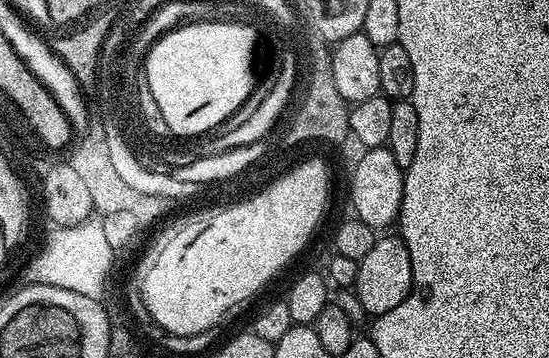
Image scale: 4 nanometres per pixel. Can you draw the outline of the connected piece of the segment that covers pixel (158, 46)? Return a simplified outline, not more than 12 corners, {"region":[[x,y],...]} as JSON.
{"region":[[181,24],[148,47],[173,135],[224,124],[254,87],[257,31]]}

